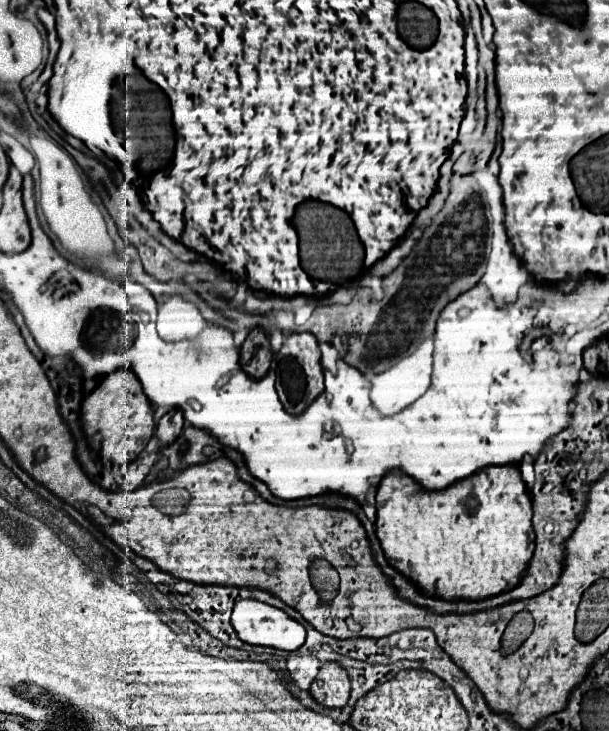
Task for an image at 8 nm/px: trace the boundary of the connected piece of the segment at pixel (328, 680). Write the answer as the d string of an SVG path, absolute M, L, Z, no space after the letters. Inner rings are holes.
M338 662L322 664L314 684L310 686L310 694L318 704L322 704L326 708L344 708L348 704L348 696L350 696L350 678L346 676L346 670L338 668Z

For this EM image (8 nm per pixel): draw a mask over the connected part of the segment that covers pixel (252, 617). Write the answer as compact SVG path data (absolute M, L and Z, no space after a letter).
M240 600L234 606L232 612L232 626L236 630L236 636L252 646L270 646L276 650L286 650L286 652L294 652L304 644L306 638L306 630L302 624L298 624L296 620L292 620L284 610L278 610L274 606L268 606L264 602L258 600Z

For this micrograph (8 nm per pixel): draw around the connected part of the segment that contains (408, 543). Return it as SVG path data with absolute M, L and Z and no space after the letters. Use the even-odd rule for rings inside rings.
M490 466L442 492L422 492L408 476L390 472L376 498L376 536L386 560L426 596L484 600L520 584L534 544L532 502L518 468Z

